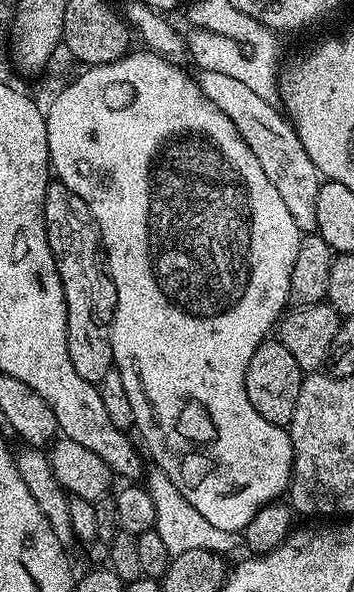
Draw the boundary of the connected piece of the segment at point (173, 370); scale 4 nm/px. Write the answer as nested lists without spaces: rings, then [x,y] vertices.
[[[139,49],[125,54],[112,64],[83,69],[83,74],[75,82],[68,83],[51,100],[50,110],[45,111],[50,165],[57,181],[64,183],[75,199],[90,209],[89,217],[96,227],[104,251],[104,266],[110,269],[110,278],[114,281],[114,319],[110,326],[108,322],[114,365],[124,380],[124,392],[128,392],[128,400],[132,404],[137,433],[142,433],[154,457],[153,465],[167,474],[189,504],[213,527],[238,534],[245,531],[248,520],[252,520],[260,508],[281,499],[290,485],[294,453],[289,429],[264,420],[264,416],[252,408],[252,400],[248,400],[246,391],[246,373],[252,352],[256,352],[256,348],[267,341],[269,334],[266,333],[270,329],[271,333],[279,325],[290,302],[290,277],[302,243],[303,231],[296,228],[296,220],[292,220],[280,192],[276,192],[268,176],[264,176],[260,160],[252,156],[252,148],[244,144],[240,132],[236,132],[236,124],[232,124],[232,120],[228,120],[228,116],[224,116],[224,112],[220,112],[220,108],[216,108],[216,104],[204,96],[197,81],[193,77],[189,78],[179,63],[155,54],[150,49]]]

